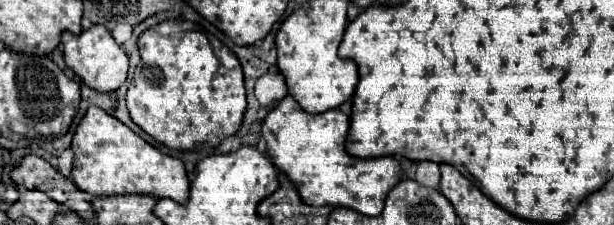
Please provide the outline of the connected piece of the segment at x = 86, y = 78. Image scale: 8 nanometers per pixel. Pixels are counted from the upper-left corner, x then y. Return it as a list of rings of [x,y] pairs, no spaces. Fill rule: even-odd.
[[[93,25],[91,29],[83,31],[77,37],[69,31],[65,31],[61,37],[61,45],[63,45],[65,65],[69,69],[73,69],[75,75],[79,75],[87,87],[91,87],[99,93],[111,93],[111,91],[117,91],[125,83],[127,69],[129,69],[129,57],[123,51],[123,47],[119,47],[113,41],[111,33],[105,27]]]

